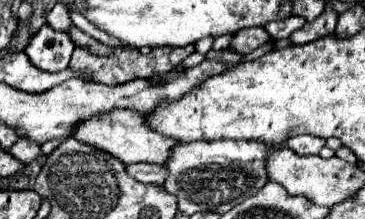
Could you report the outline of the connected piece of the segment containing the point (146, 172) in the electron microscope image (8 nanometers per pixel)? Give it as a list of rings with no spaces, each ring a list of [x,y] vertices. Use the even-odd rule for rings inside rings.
[[[136,163],[136,165],[126,165],[128,175],[138,179],[140,183],[154,183],[154,185],[164,185],[168,171],[162,165],[150,165],[150,163]]]

